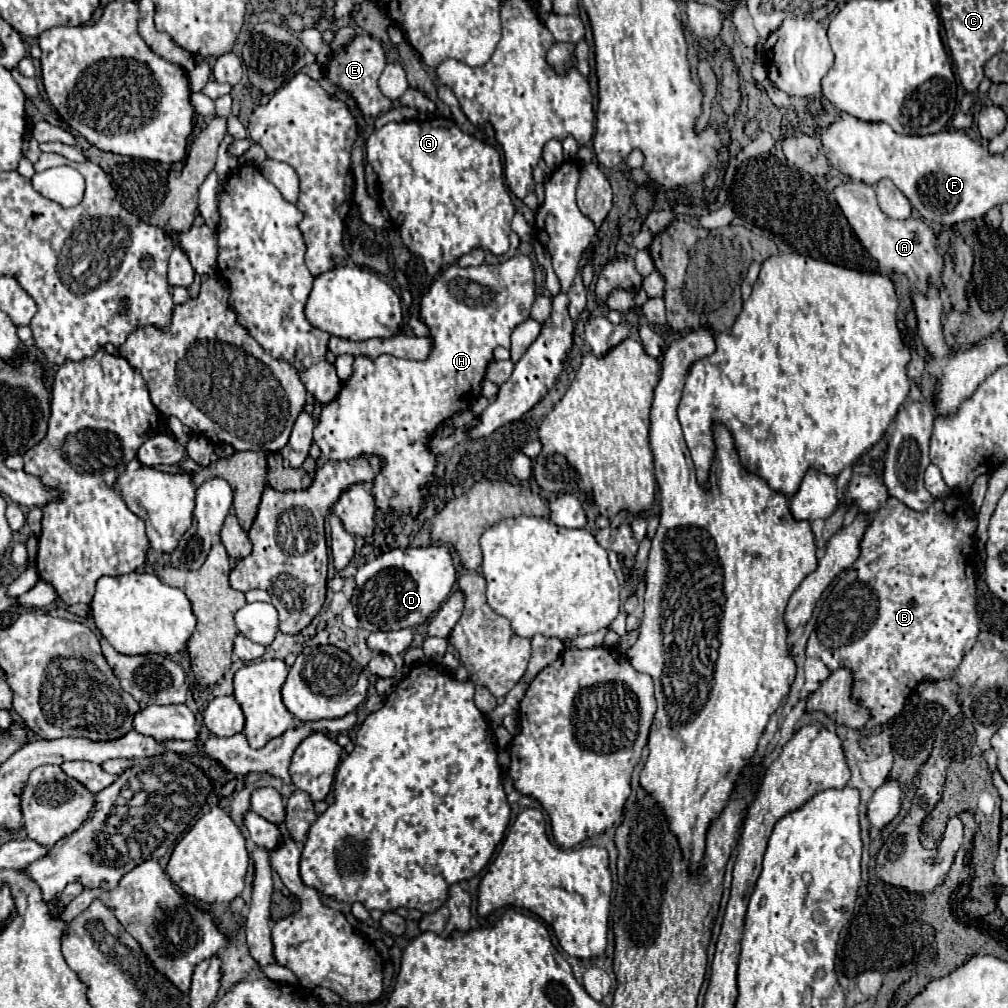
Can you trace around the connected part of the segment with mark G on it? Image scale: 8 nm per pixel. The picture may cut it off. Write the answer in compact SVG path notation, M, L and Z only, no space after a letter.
M438 117L432 121L386 123L366 139L364 147L366 161L372 165L382 185L382 205L388 209L390 219L398 225L408 251L424 261L430 279L474 249L482 249L492 255L508 253L510 223L516 209L508 187L504 185L500 151L494 145L462 131L452 119Z

